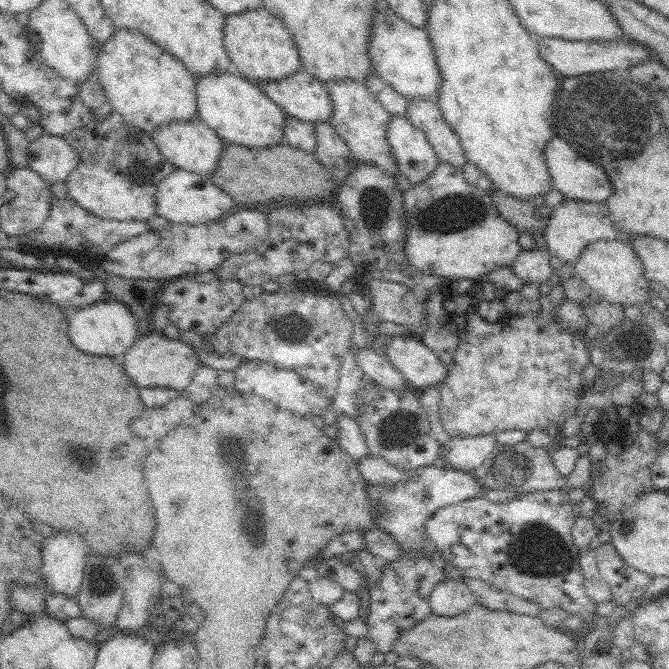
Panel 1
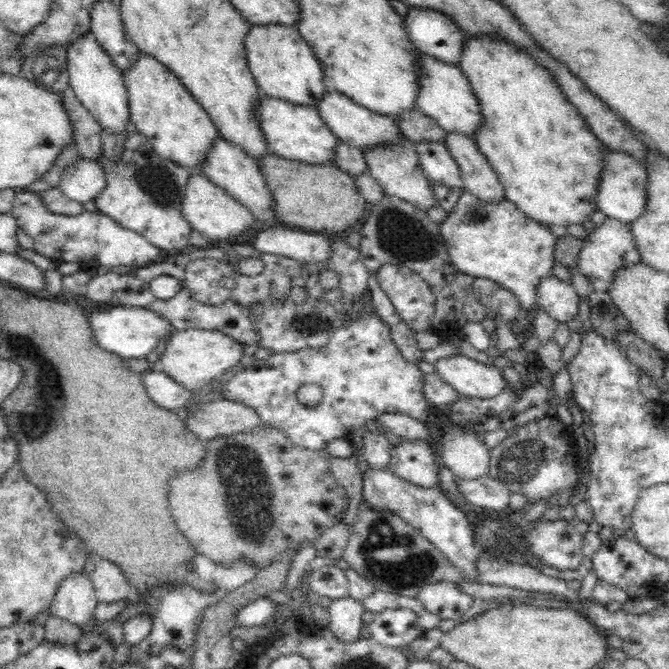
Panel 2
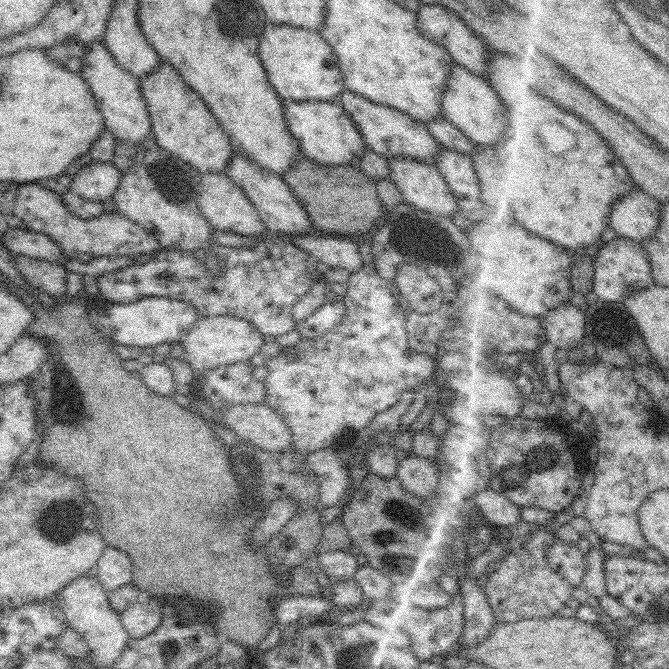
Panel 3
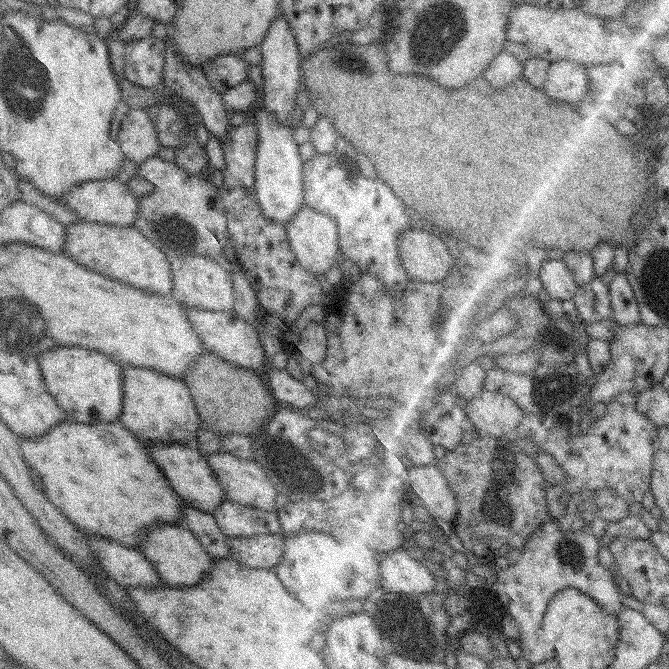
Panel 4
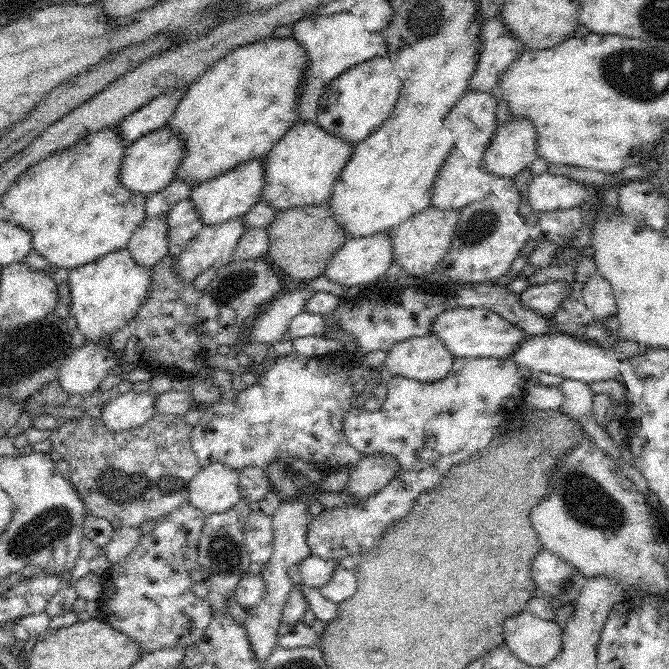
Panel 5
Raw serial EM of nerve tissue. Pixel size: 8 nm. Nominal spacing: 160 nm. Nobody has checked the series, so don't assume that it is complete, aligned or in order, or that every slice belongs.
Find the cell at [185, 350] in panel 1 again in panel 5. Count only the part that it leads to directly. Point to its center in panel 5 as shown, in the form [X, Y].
[423, 359]

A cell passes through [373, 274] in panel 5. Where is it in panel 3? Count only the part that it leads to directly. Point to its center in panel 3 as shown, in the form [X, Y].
[282, 213]

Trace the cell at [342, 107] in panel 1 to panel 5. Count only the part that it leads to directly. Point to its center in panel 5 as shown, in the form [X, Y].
[214, 245]

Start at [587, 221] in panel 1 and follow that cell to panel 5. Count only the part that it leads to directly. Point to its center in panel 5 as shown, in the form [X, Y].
[24, 296]

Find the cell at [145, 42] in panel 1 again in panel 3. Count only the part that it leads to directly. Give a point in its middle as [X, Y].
[183, 125]

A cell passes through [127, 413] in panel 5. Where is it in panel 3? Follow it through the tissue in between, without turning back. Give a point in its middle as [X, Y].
[494, 393]

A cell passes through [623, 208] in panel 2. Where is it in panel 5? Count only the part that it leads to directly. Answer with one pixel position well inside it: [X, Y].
[4, 244]

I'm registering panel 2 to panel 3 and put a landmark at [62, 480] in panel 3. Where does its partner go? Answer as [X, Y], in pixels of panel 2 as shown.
[59, 489]

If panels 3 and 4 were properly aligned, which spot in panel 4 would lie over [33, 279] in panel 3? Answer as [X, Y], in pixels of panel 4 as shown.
[209, 48]

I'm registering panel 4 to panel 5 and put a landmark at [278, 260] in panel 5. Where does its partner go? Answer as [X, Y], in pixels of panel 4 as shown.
[267, 432]

